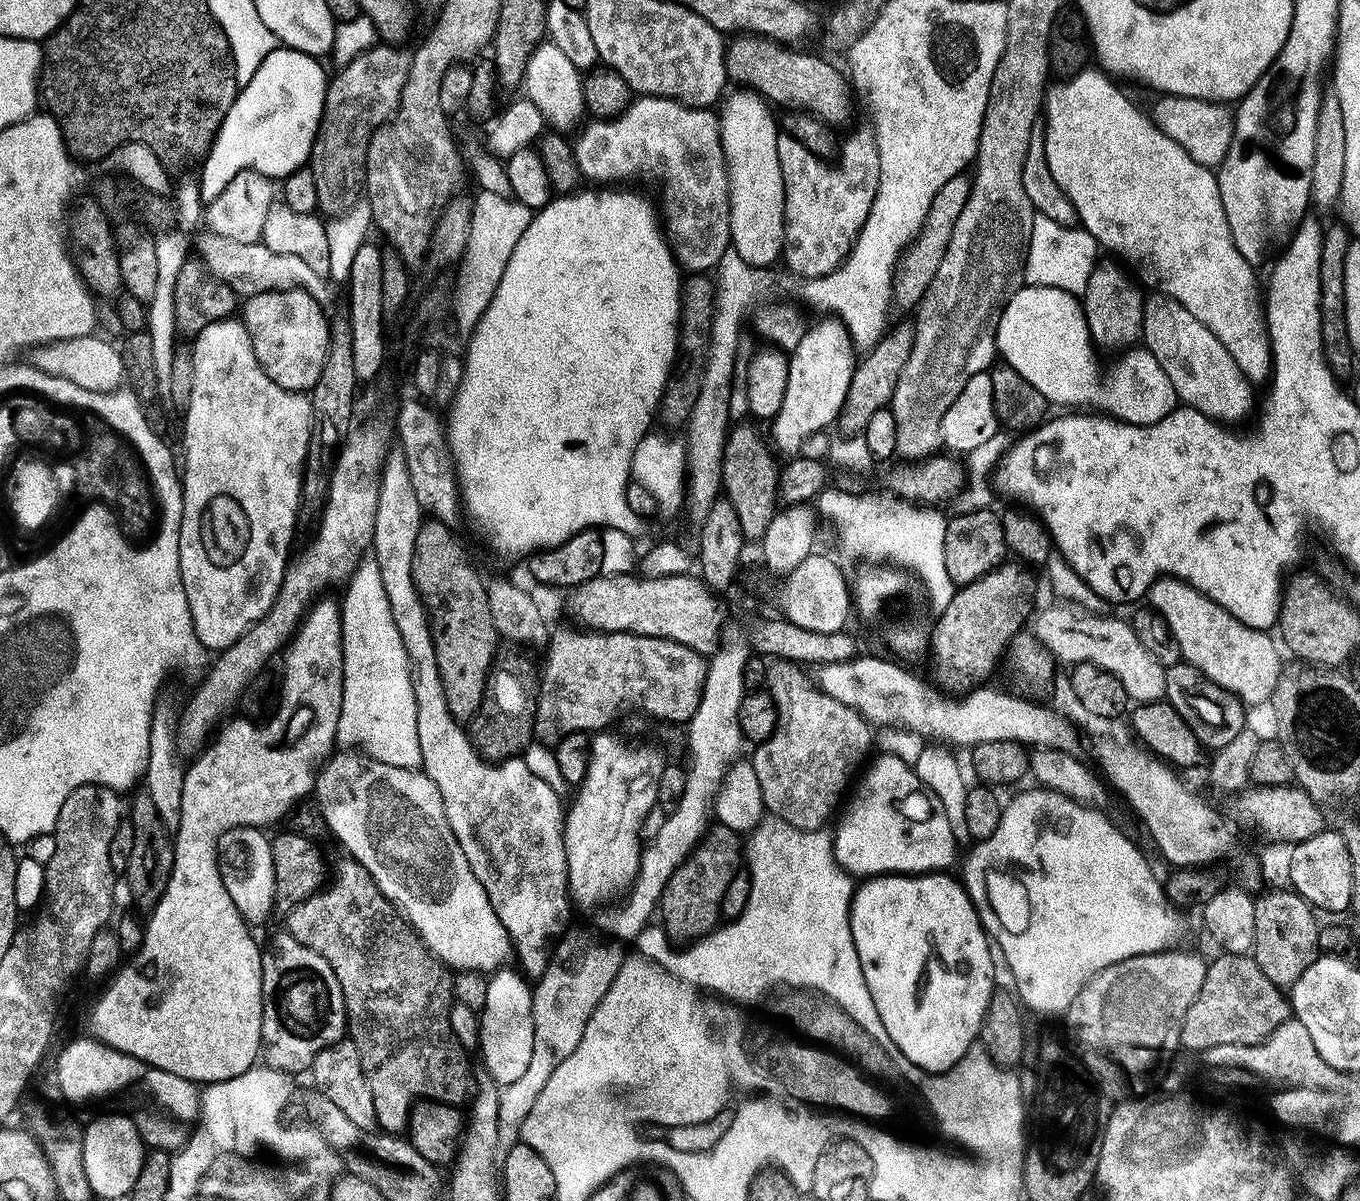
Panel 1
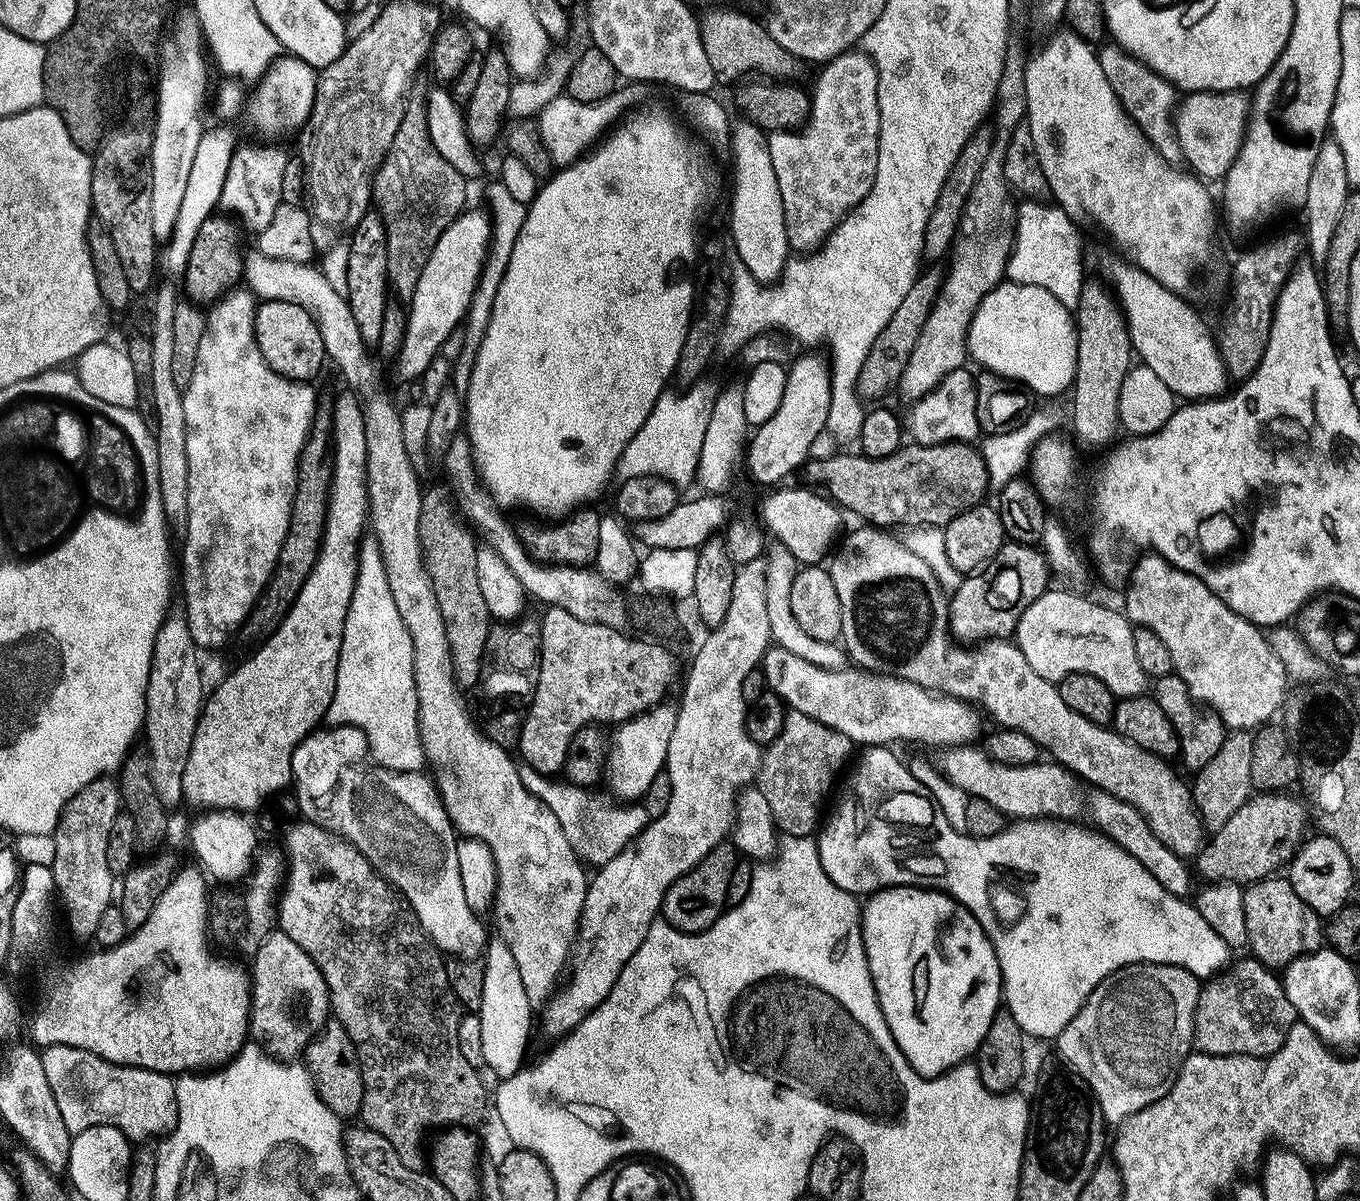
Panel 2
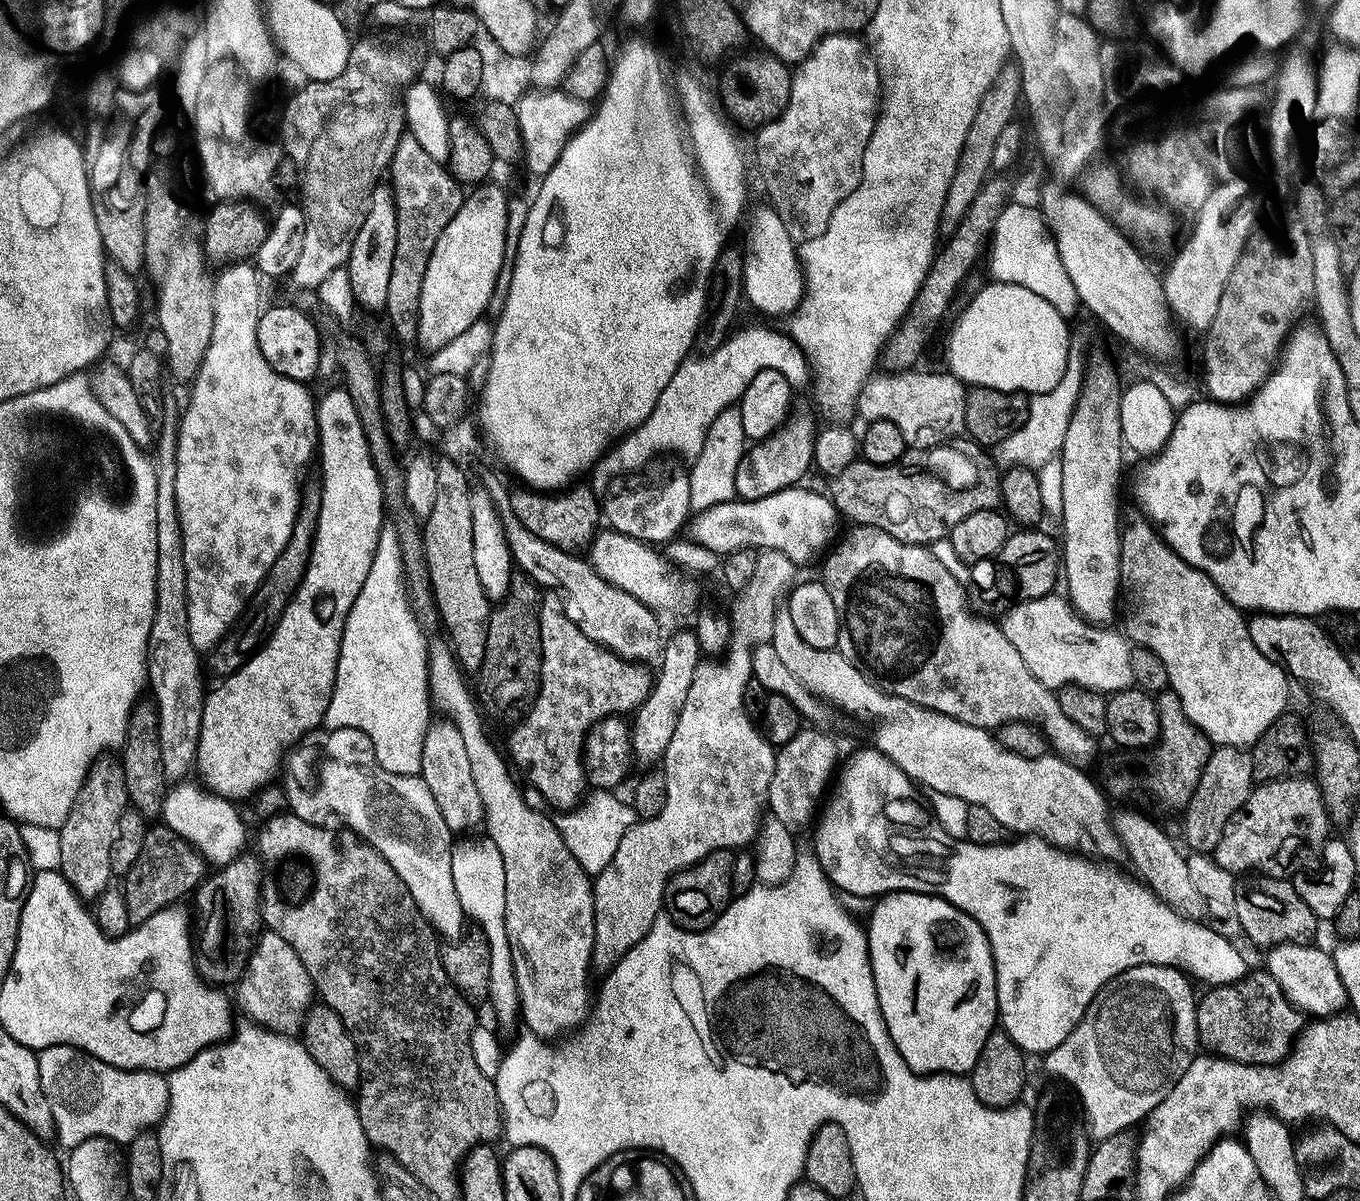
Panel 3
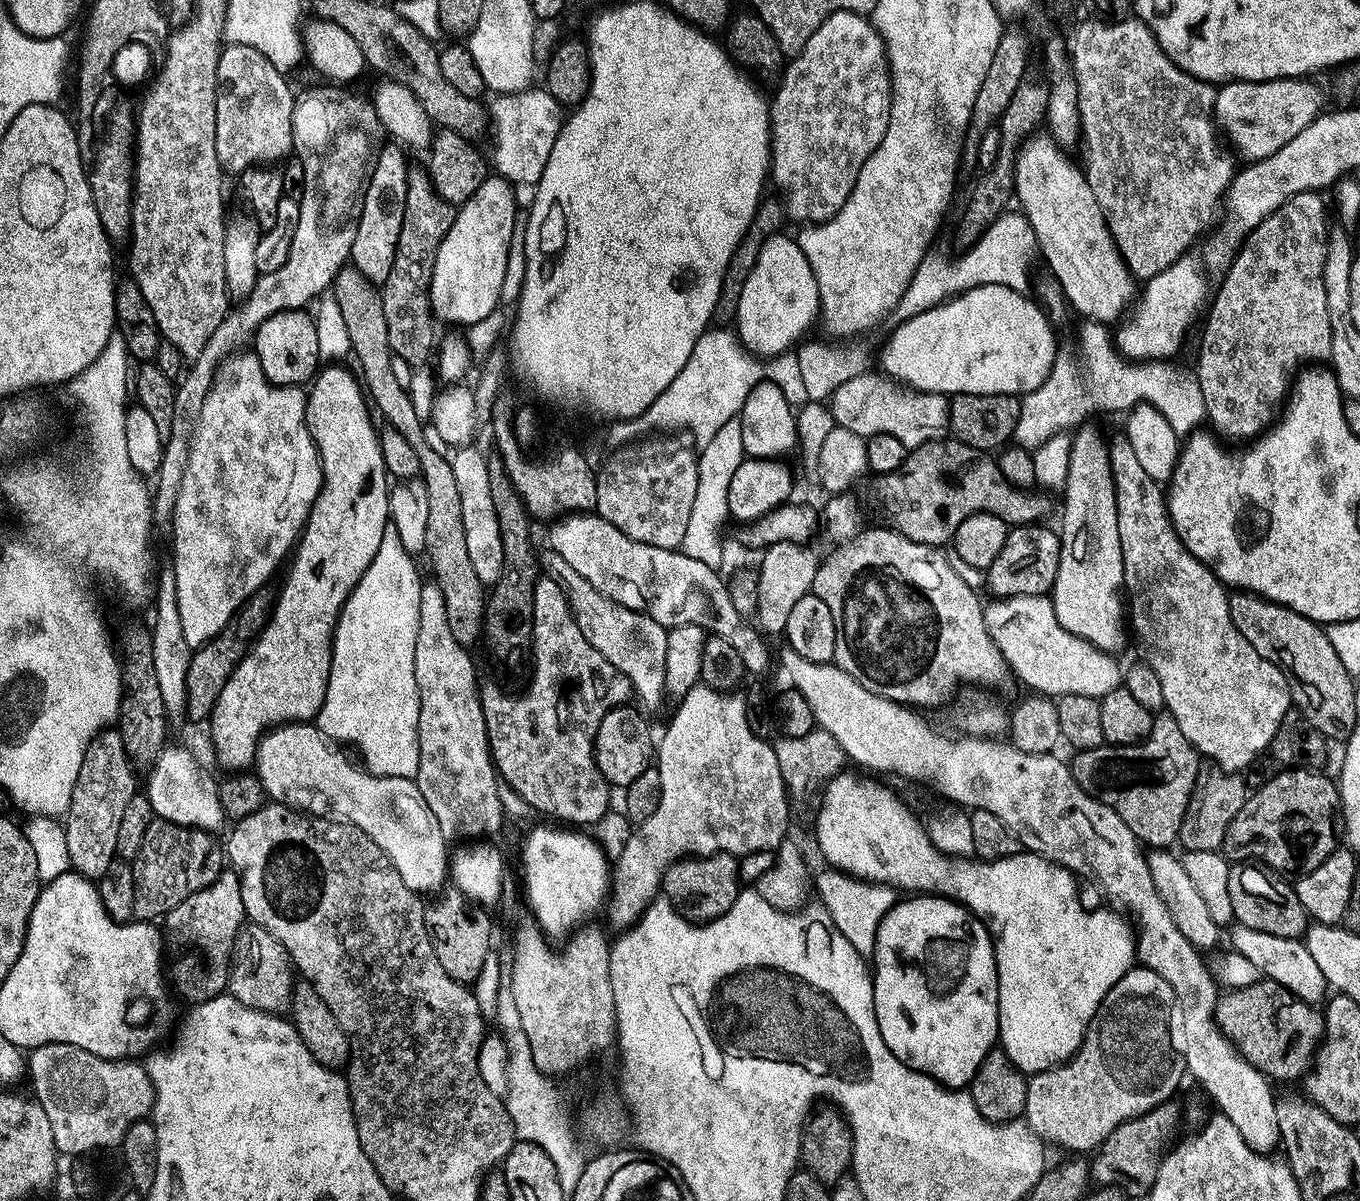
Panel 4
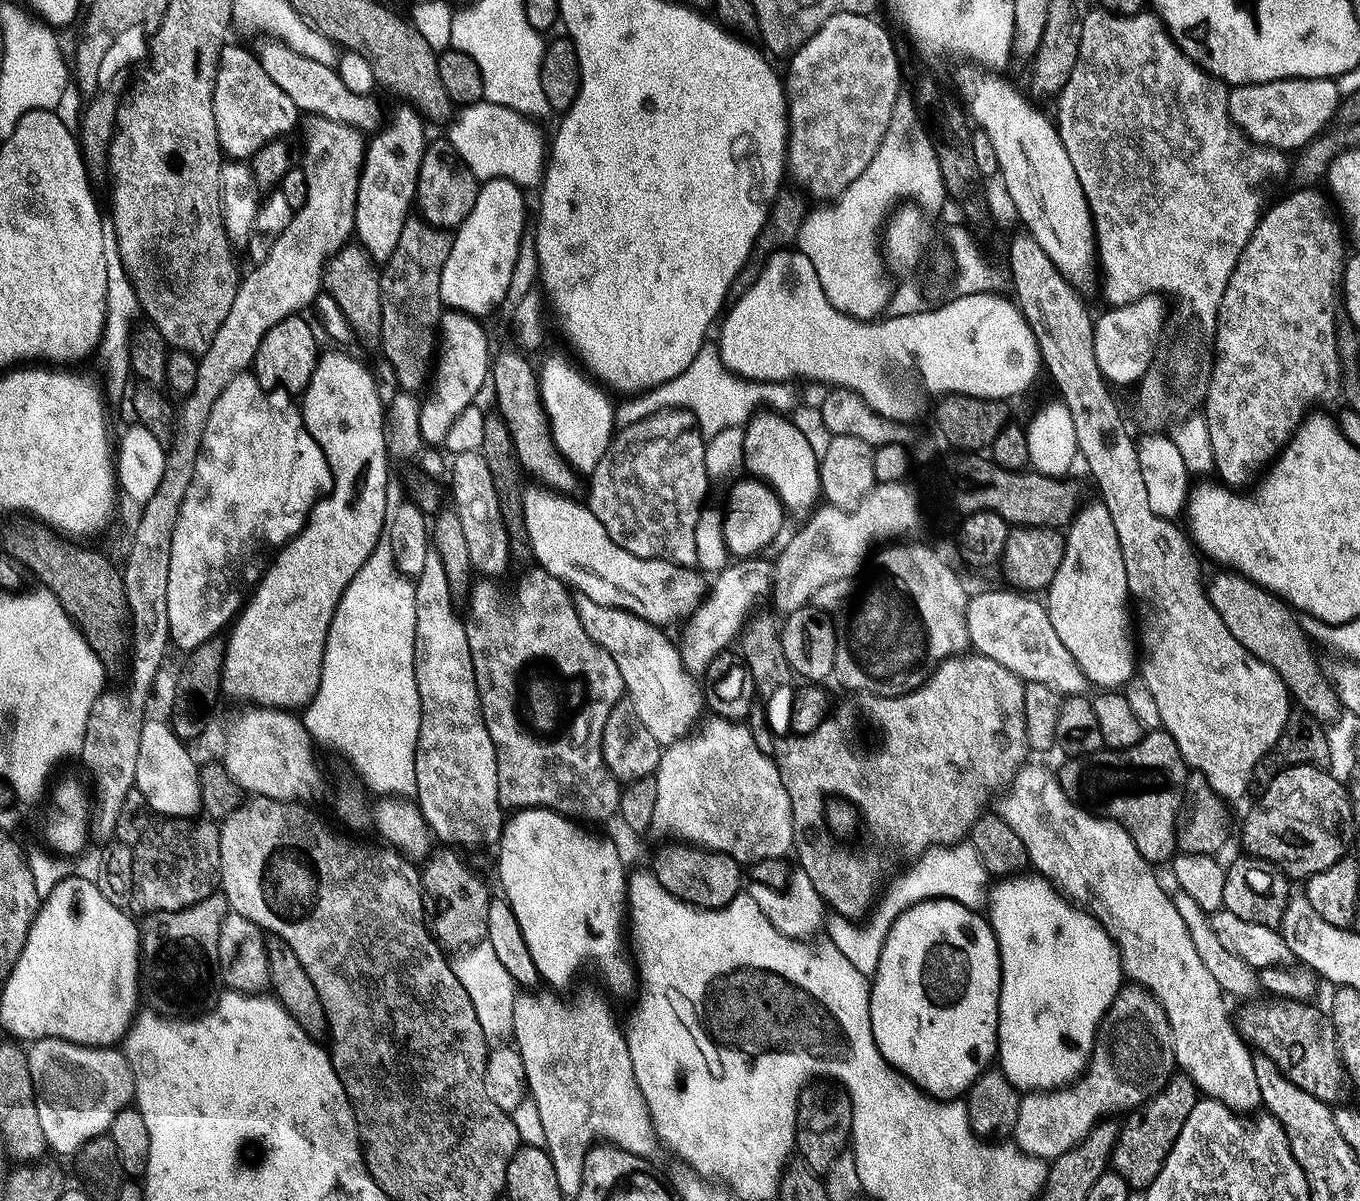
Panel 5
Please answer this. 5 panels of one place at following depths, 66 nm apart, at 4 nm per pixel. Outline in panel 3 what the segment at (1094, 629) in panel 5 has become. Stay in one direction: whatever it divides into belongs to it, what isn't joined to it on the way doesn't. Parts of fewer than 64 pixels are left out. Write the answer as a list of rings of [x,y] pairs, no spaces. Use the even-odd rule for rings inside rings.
[[[1094,359],[1087,365],[1084,371],[1084,380],[1081,383],[1081,393],[1078,394],[1077,404],[1074,406],[1073,416],[1070,418],[1069,426],[1066,429],[1065,440],[1058,453],[1062,462],[1062,514],[1059,519],[1064,523],[1064,540],[1062,536],[1062,580],[1068,583],[1066,599],[1085,620],[1098,625],[1103,625],[1112,616],[1116,604],[1118,608],[1118,593],[1120,592],[1120,534],[1122,531],[1122,519],[1120,520],[1120,467],[1124,464],[1124,452],[1126,445],[1122,434],[1122,423],[1119,417],[1120,394],[1122,383],[1116,374],[1116,368],[1108,360]]]

